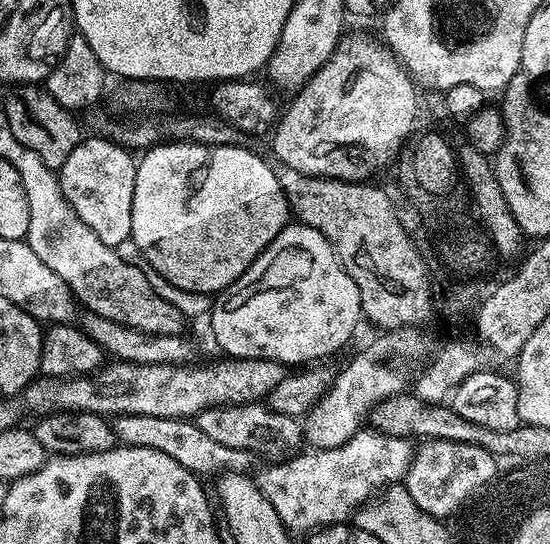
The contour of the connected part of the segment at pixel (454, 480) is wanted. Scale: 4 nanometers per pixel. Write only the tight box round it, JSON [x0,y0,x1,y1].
[405,440,496,518]

